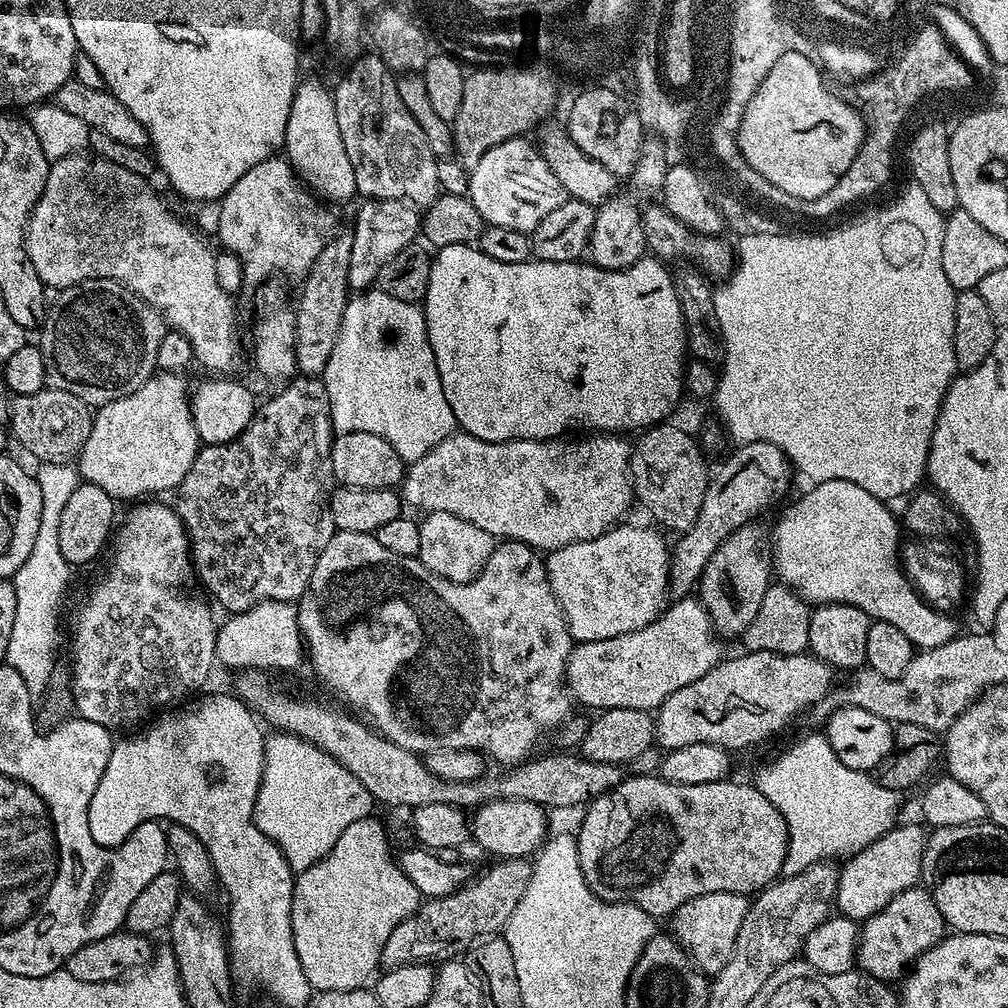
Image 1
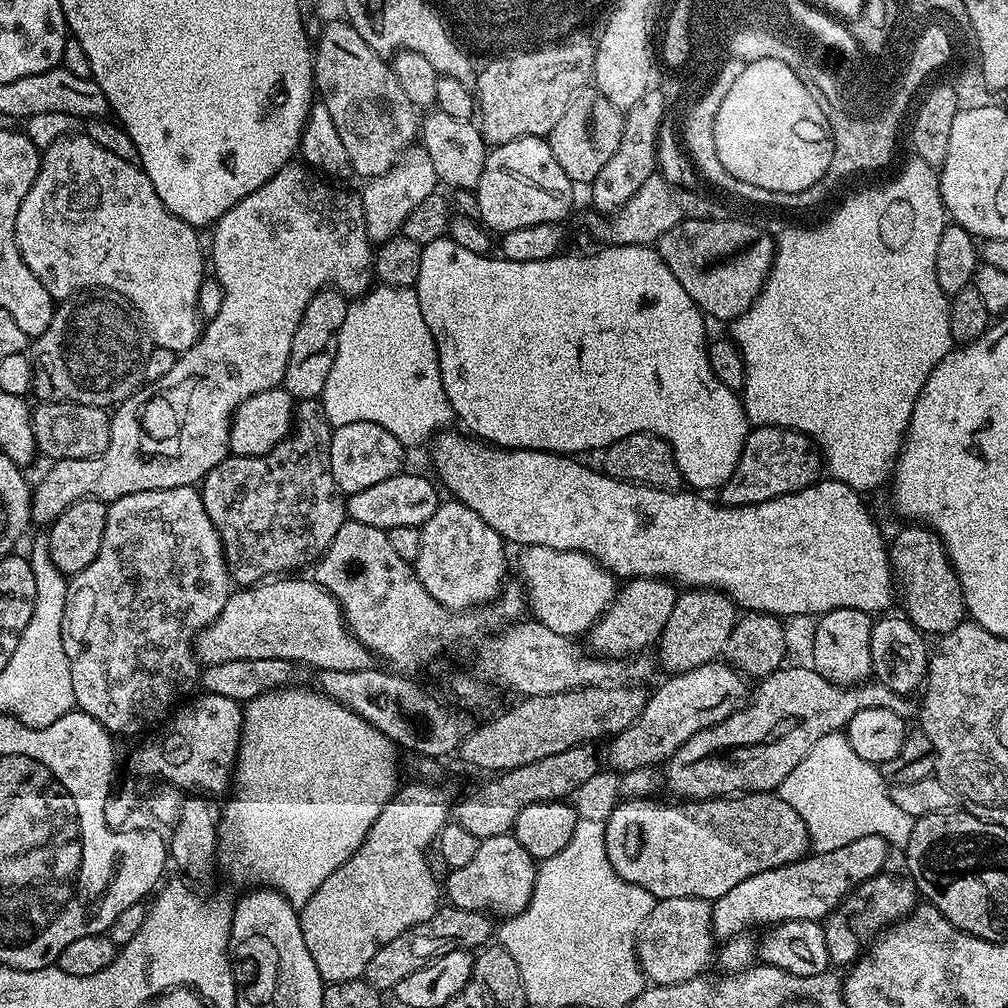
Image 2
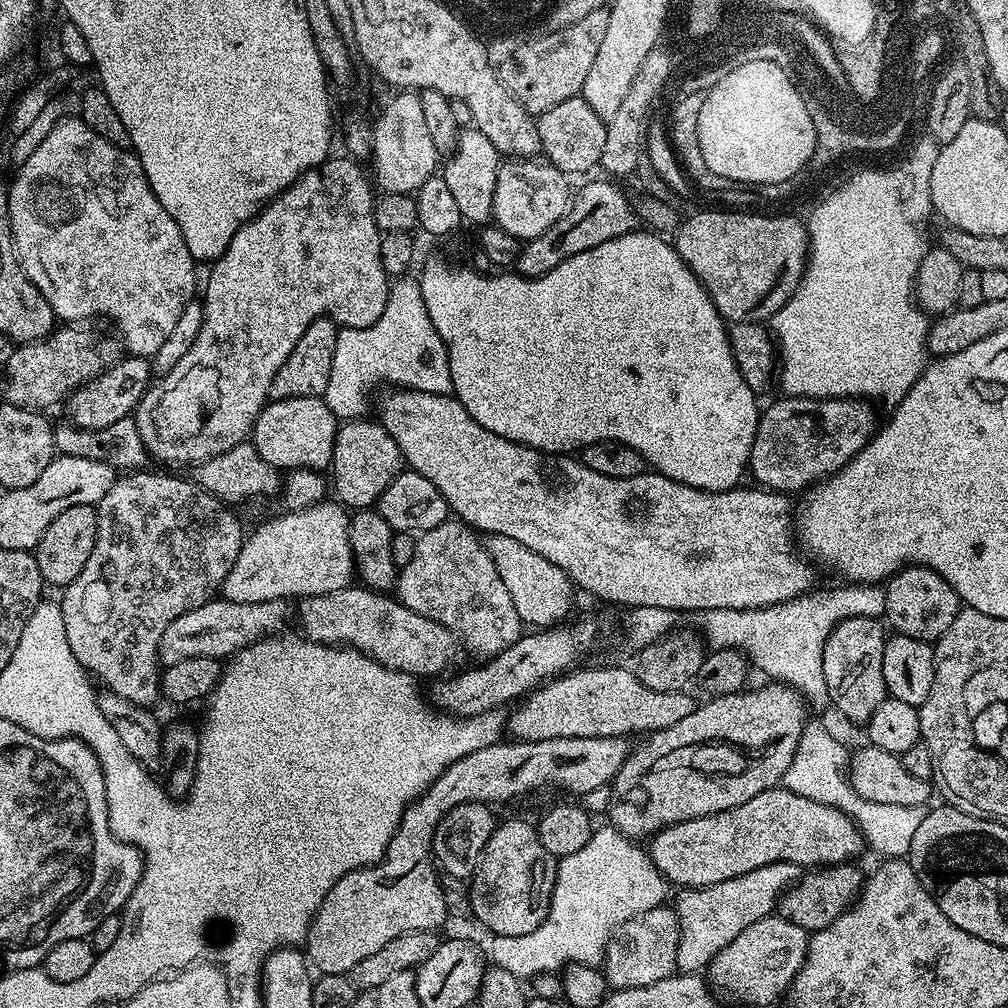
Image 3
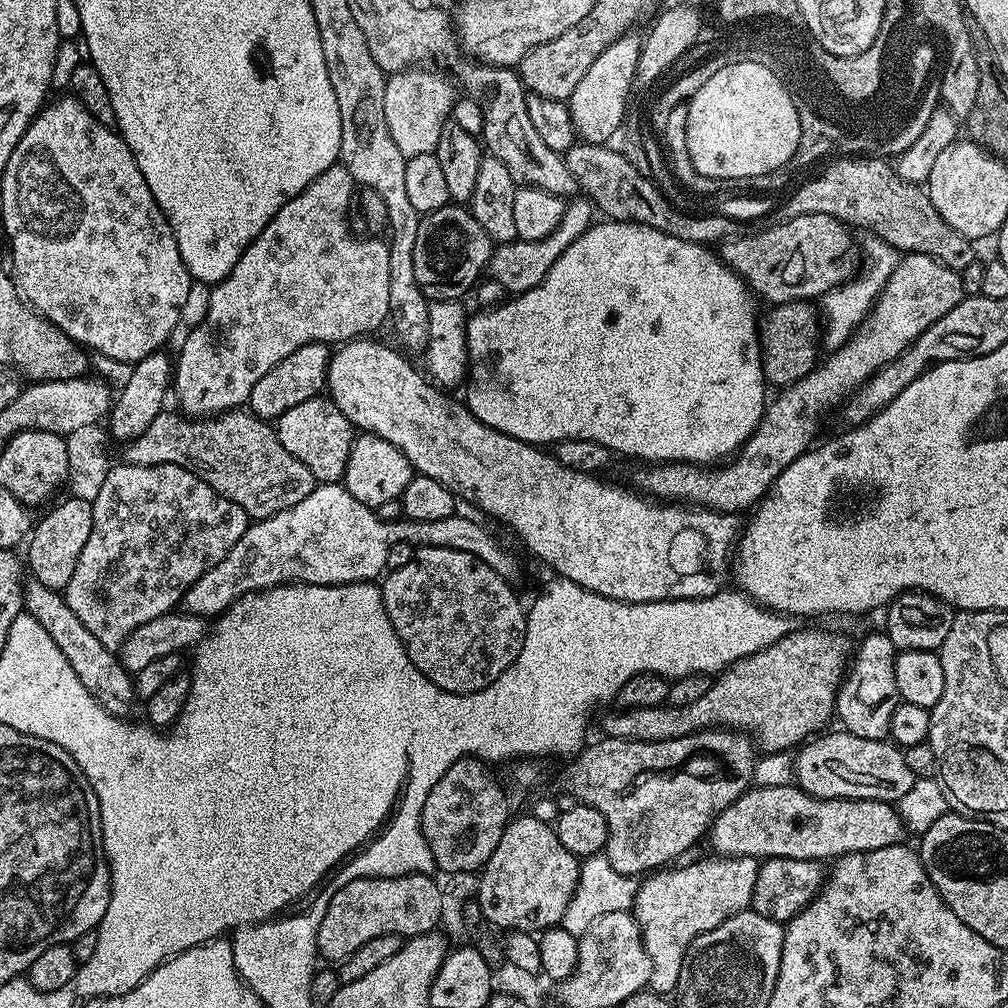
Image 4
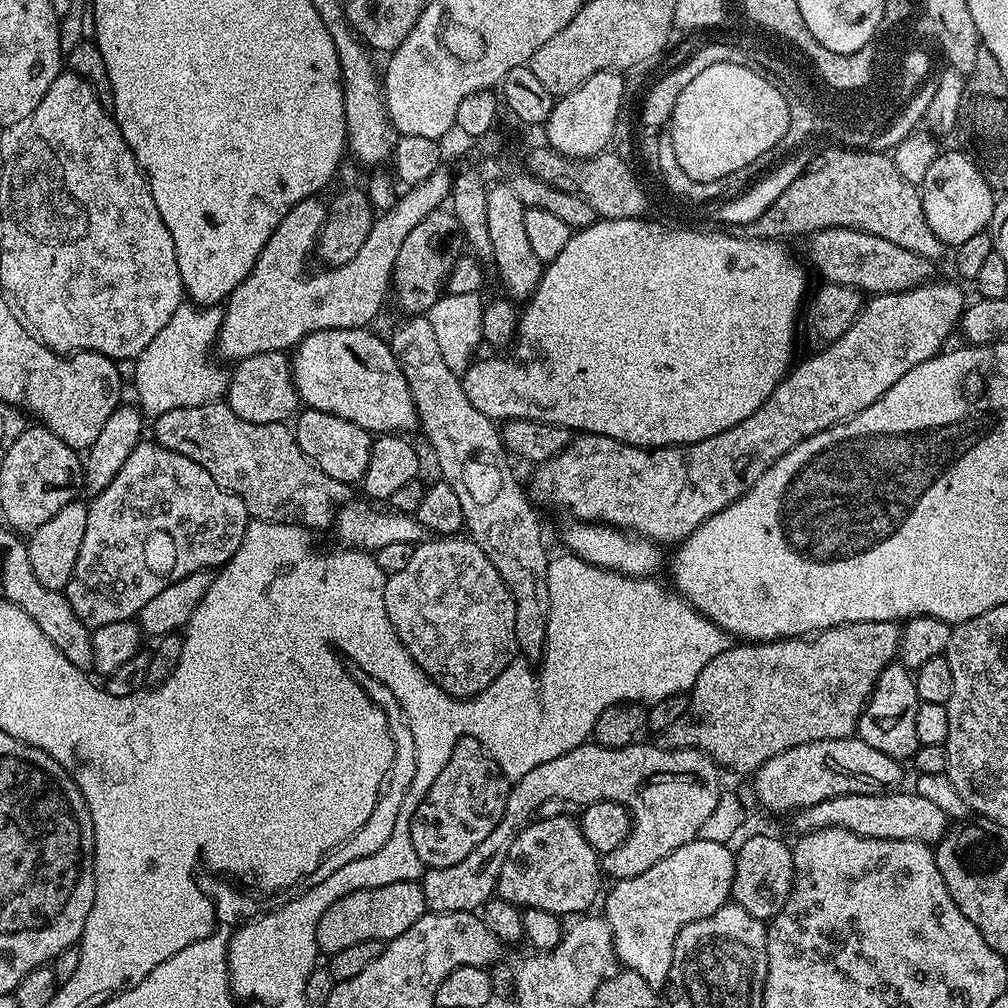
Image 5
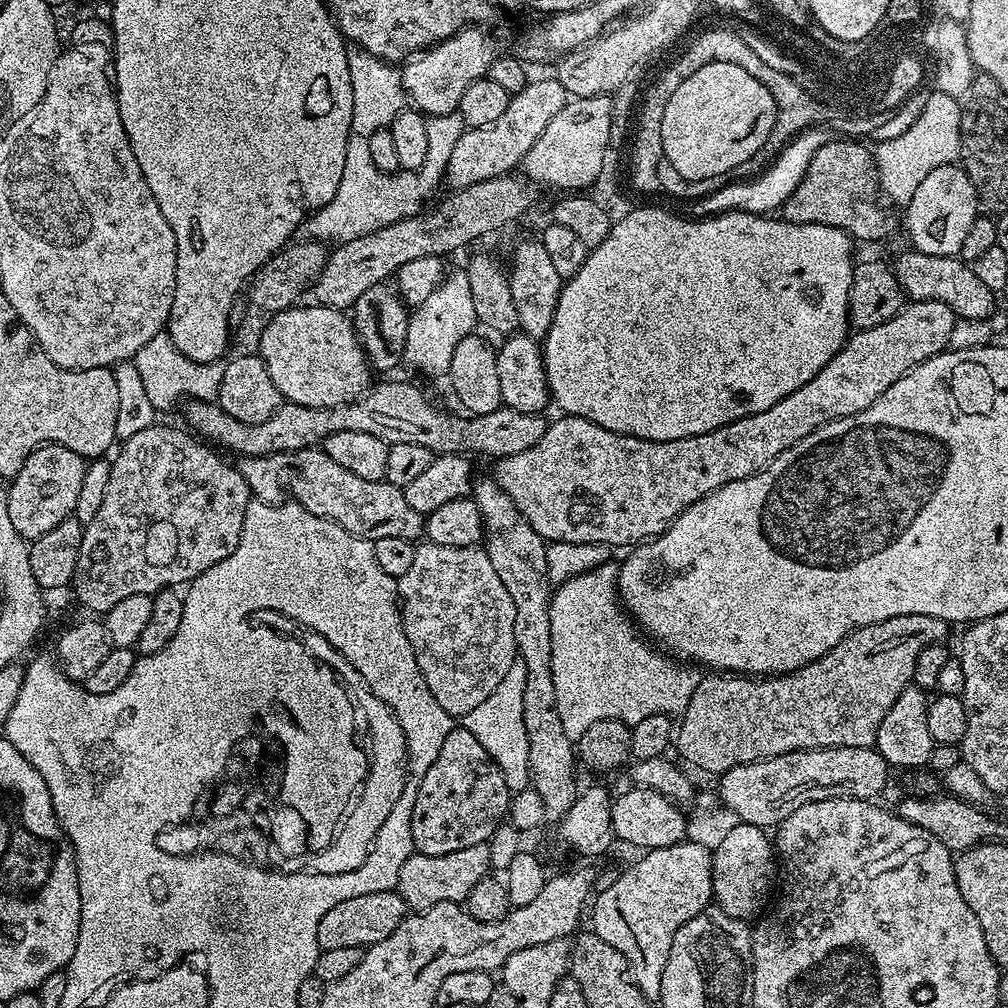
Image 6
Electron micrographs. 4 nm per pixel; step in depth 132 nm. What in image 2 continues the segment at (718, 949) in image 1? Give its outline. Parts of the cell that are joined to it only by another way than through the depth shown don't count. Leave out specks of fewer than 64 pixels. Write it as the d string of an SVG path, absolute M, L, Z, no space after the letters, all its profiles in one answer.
M693 896L686 898L666 898L657 900L650 918L646 918L643 928L638 937L638 955L640 957L640 969L645 977L653 985L661 984L681 984L687 980L693 980L695 976L701 975L705 971L704 967L708 963L713 963L714 937L712 934L712 904L706 900L699 900Z

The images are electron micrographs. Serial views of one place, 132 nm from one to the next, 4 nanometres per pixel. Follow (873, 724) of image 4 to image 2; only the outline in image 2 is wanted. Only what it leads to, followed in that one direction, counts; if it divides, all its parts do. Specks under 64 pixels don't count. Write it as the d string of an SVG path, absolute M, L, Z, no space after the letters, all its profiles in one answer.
M857 608L830 610L815 621L816 629L812 632L811 667L822 678L841 688L851 688L863 684L872 676L872 659L870 658L870 634L874 620L869 613Z

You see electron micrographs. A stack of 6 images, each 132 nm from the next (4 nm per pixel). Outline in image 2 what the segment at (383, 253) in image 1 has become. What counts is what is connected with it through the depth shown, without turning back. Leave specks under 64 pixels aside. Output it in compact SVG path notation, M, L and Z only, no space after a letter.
M423 146L407 148L393 168L386 170L386 174L371 177L365 184L368 185L364 192L359 193L359 198L366 214L366 234L377 245L385 244L391 236L397 235L403 229L406 218L410 218L410 210L438 192L434 162L430 162L430 154L426 154Z

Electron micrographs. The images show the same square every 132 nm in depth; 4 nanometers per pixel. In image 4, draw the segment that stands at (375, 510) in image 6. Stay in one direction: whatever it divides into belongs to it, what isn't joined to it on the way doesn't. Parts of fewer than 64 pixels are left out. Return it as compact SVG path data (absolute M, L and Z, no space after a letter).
M241 409L201 418L178 414L171 410L160 412L138 438L123 447L123 461L132 465L178 465L190 469L216 493L242 506L253 521L298 506L302 498L316 489L318 482L314 474L278 442L275 427L269 421Z

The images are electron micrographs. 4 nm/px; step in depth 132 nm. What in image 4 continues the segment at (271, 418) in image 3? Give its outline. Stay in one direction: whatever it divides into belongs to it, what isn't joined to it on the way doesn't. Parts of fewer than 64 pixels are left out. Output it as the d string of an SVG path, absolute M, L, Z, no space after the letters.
M324 394L310 398L286 414L276 417L274 427L278 442L314 474L314 478L321 484L339 484L343 481L346 462L350 458L350 450L354 439L352 423L334 406L334 402Z

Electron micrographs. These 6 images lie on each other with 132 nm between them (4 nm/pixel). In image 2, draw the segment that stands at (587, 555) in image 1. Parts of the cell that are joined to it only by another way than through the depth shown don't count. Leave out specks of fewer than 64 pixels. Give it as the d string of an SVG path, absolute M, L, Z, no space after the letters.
M529 544L521 547L519 583L523 584L526 593L526 604L531 615L542 626L550 626L554 634L562 634L569 638L583 637L599 620L600 615L612 604L618 591L617 577L613 576L607 568L596 561L593 556L585 552L571 552L570 550L554 550L550 546L534 546Z

